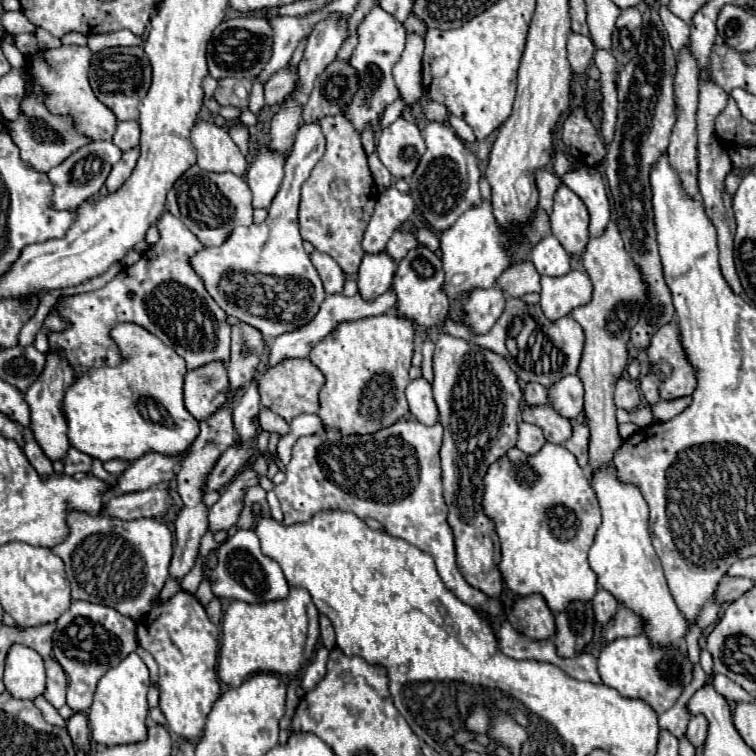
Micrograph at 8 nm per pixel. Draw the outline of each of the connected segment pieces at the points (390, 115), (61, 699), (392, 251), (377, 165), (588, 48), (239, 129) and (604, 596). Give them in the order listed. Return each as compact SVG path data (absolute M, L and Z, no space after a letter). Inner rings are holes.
M399 97L389 105L384 111L381 118L381 128L388 127L399 115L401 115L402 111L405 109L405 103L402 100L402 97Z
M45 659L47 669L47 687L43 697L55 707L61 709L65 705L65 691L67 691L67 675L63 667L55 659Z
M397 231L393 237L391 237L391 243L387 243L387 253L395 259L395 261L399 261L399 259L403 259L411 249L415 249L415 247L419 247L419 241L417 241L417 237L415 237L415 233L411 233L411 231L407 231L407 233L403 233L403 231Z
M377 153L369 155L369 169L371 169L371 175L373 175L377 185L385 185L385 187L391 185L391 173L383 167L383 163L377 157Z
M569 33L567 51L569 51L571 71L577 75L583 75L587 71L587 67L591 65L591 59L595 55L595 45L593 45L591 37L585 37L579 33Z
M233 123L231 127L229 127L229 135L231 135L231 139L235 141L235 145L239 147L239 151L243 153L243 155L247 155L249 153L249 139L251 139L251 133L249 133L249 129L243 125L243 123Z
M599 589L591 603L593 603L593 607L595 607L595 619L597 619L599 623L611 621L613 615L615 615L615 611L617 611L617 605L619 605L617 599L615 599L609 591L605 591L605 589Z

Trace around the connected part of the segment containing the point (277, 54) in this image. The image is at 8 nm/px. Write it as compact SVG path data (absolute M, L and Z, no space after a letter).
M327 7L321 9L321 11L315 11L315 13L303 15L303 17L281 17L279 15L279 17L271 19L271 29L273 29L273 45L271 45L271 49L273 49L273 53L271 53L269 63L261 69L261 73L255 75L255 79L259 83L265 85L267 79L275 71L279 71L285 65L289 65L295 47L299 45L299 41L303 37L307 37L311 33L311 27L315 27L315 23L319 19L323 19L323 11L327 11Z

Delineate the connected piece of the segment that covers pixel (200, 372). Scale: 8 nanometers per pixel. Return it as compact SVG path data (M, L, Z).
M207 363L207 367L199 367L189 371L185 377L185 407L195 419L205 419L223 403L223 395L227 393L227 369L223 363Z

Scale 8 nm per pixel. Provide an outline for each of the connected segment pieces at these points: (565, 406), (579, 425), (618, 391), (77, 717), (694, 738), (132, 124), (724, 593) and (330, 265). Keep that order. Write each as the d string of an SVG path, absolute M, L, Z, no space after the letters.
M569 375L549 389L549 403L565 417L575 419L583 411L583 381L579 375Z
M573 421L573 433L571 437L563 443L565 449L569 449L575 457L577 457L577 463L581 465L581 469L589 475L589 453L587 453L587 447L589 447L589 427L585 421Z
M619 379L615 385L615 407L621 407L625 411L635 411L641 405L641 395L635 383L629 379Z
M75 713L67 721L67 731L69 731L69 735L71 735L75 745L79 745L85 751L89 751L89 725L87 725L85 713Z
M695 715L695 717L691 717L691 721L689 721L689 725L687 725L687 737L689 737L689 741L691 741L697 749L701 749L703 743L705 743L707 727L709 727L709 723L707 723L705 715Z
M119 121L117 131L113 135L113 143L121 151L129 151L131 147L139 145L139 123L137 121Z
M725 575L725 577L719 581L719 585L717 585L715 593L713 593L713 599L715 599L717 603L733 603L733 601L739 599L743 593L747 593L753 585L755 585L755 583L753 583L751 579Z
M313 251L311 255L311 263L315 265L323 287L327 293L341 293L343 291L343 281L345 281L345 273L341 271L341 267L335 263L333 257L329 257L327 253L321 251Z

